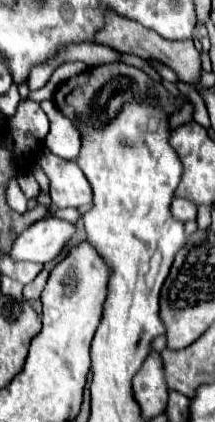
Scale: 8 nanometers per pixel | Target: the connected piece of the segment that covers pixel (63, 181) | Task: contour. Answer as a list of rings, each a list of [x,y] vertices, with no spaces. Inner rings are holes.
[[[42,148],[37,156],[37,164],[50,180],[50,198],[54,210],[68,206],[76,208],[92,202],[90,184],[72,160],[58,158],[48,148]]]

